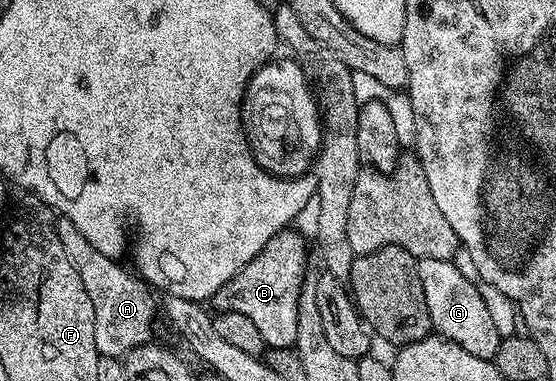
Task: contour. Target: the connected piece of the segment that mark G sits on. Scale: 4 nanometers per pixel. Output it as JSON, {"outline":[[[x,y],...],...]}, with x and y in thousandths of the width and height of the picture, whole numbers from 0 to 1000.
{"outline":[[[759,675],[748,698],[752,732],[759,732],[759,764],[766,764],[766,806],[773,816],[779,866],[804,895],[824,900],[831,921],[885,948],[899,908],[903,871],[892,856],[894,835],[874,816],[858,740],[847,724],[842,730],[813,685]]]}

